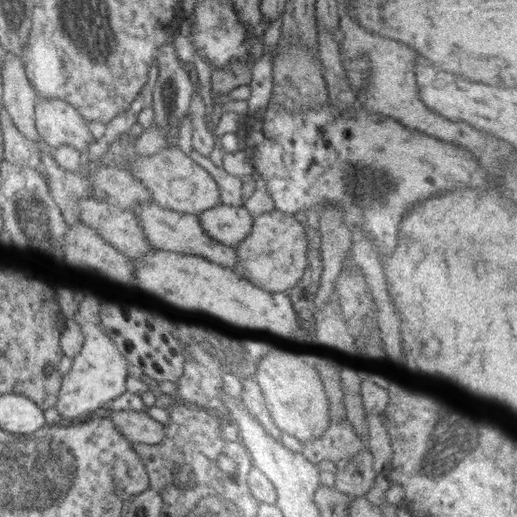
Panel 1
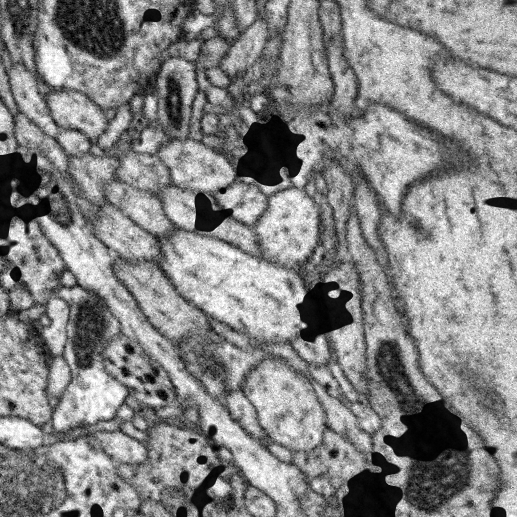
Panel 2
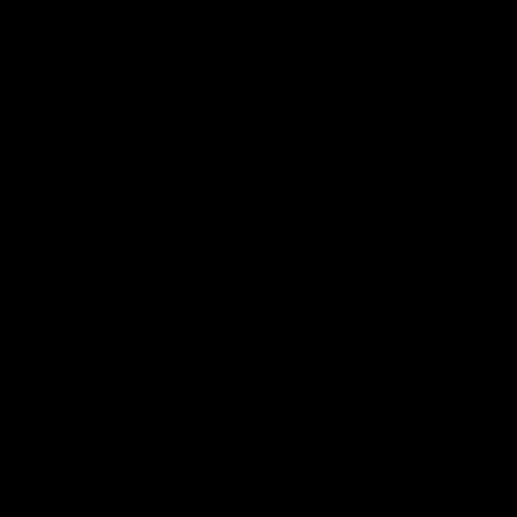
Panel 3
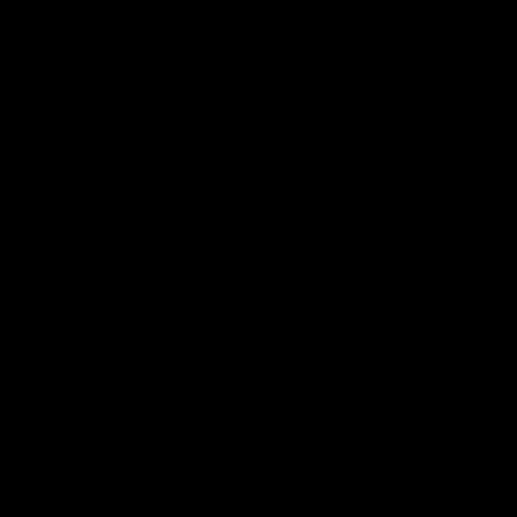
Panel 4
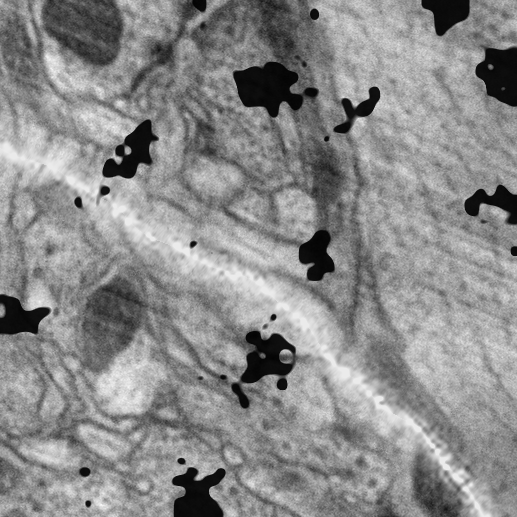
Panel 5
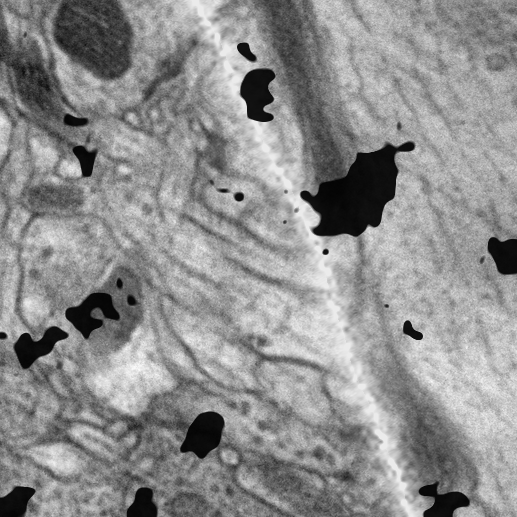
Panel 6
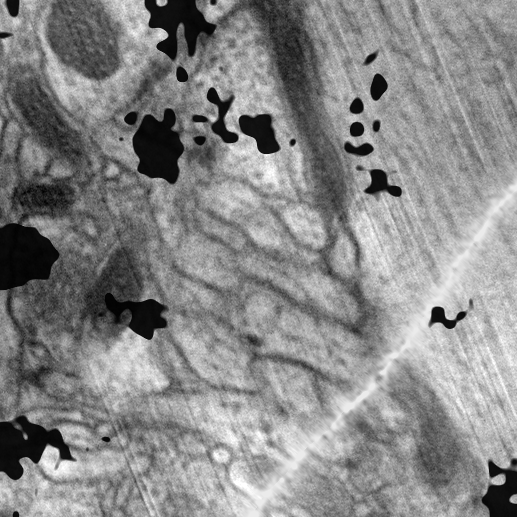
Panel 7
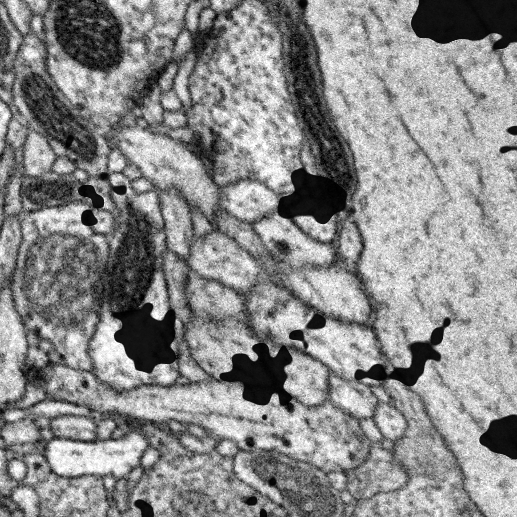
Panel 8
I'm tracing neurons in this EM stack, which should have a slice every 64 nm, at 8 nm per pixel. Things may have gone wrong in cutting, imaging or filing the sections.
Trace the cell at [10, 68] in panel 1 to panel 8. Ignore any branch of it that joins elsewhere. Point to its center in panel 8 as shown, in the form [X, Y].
[38, 157]

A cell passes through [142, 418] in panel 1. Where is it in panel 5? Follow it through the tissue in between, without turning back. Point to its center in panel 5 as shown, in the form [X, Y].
[109, 446]

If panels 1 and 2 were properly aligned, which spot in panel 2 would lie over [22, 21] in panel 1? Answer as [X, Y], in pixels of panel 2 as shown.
[25, 12]

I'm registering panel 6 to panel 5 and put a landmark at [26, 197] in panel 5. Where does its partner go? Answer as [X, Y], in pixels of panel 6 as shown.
[21, 199]

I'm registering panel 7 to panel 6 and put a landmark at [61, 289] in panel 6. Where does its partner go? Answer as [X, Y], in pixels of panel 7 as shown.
[52, 288]

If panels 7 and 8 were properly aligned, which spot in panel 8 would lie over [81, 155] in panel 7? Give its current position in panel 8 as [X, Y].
[87, 149]

